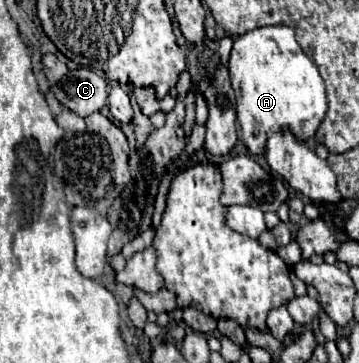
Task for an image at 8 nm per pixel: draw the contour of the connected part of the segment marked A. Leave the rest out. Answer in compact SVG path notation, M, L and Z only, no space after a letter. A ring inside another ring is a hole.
M270 25L270 27L252 29L234 41L228 69L230 69L232 89L236 93L236 107L238 107L236 113L238 113L238 121L242 127L242 139L252 155L262 155L264 147L266 147L266 139L274 131L280 131L282 127L288 127L300 141L314 137L316 129L320 127L320 123L326 115L324 81L322 81L314 61L296 43L294 33L296 33L294 27L290 27L290 25Z

